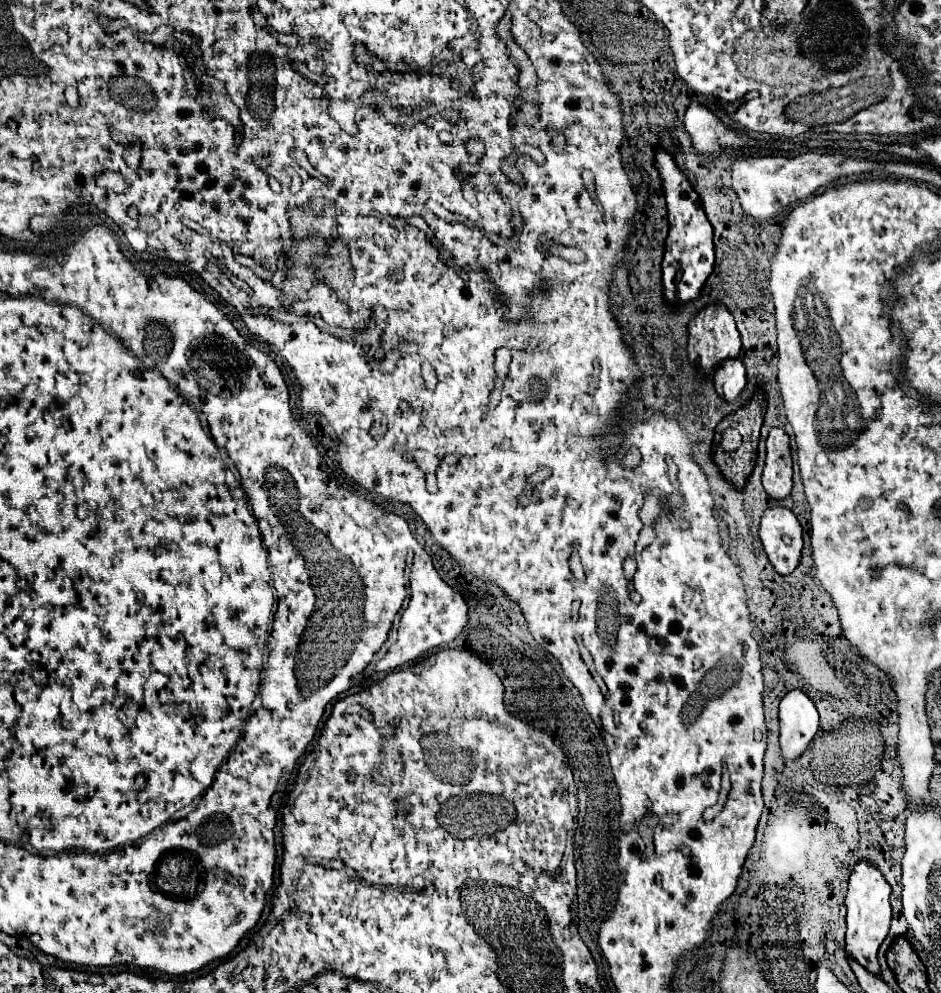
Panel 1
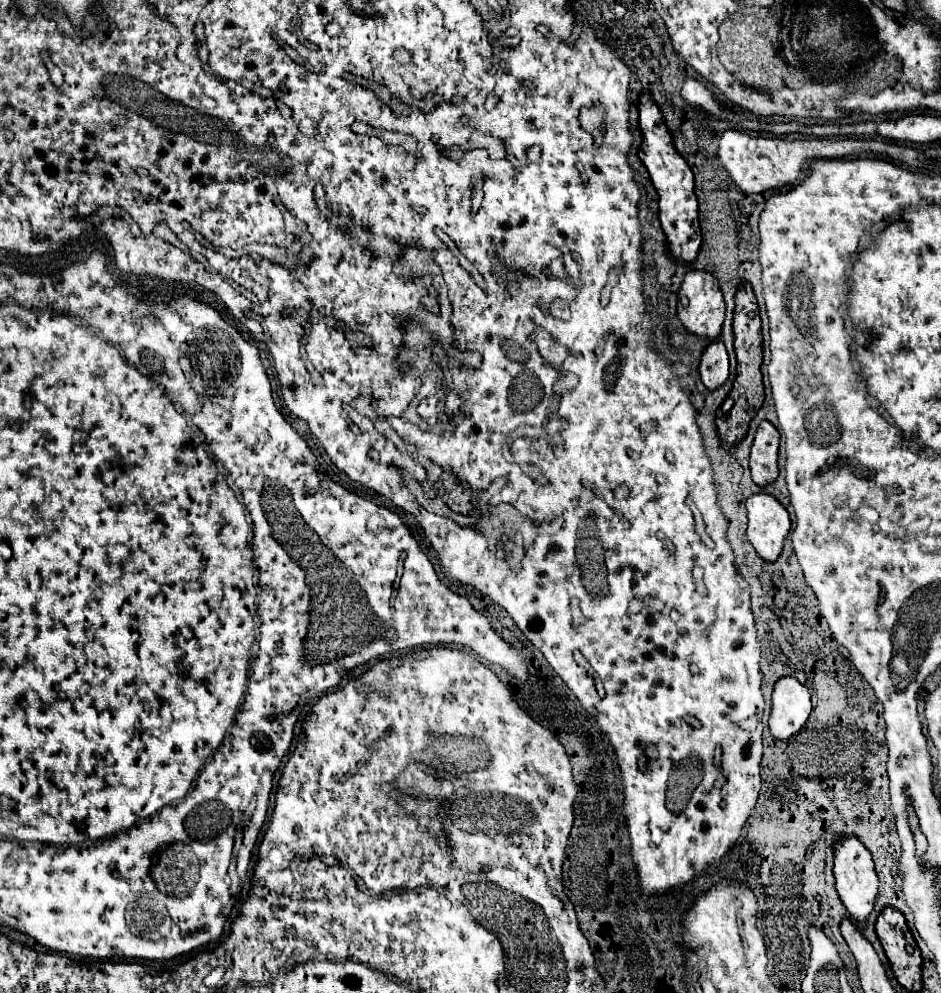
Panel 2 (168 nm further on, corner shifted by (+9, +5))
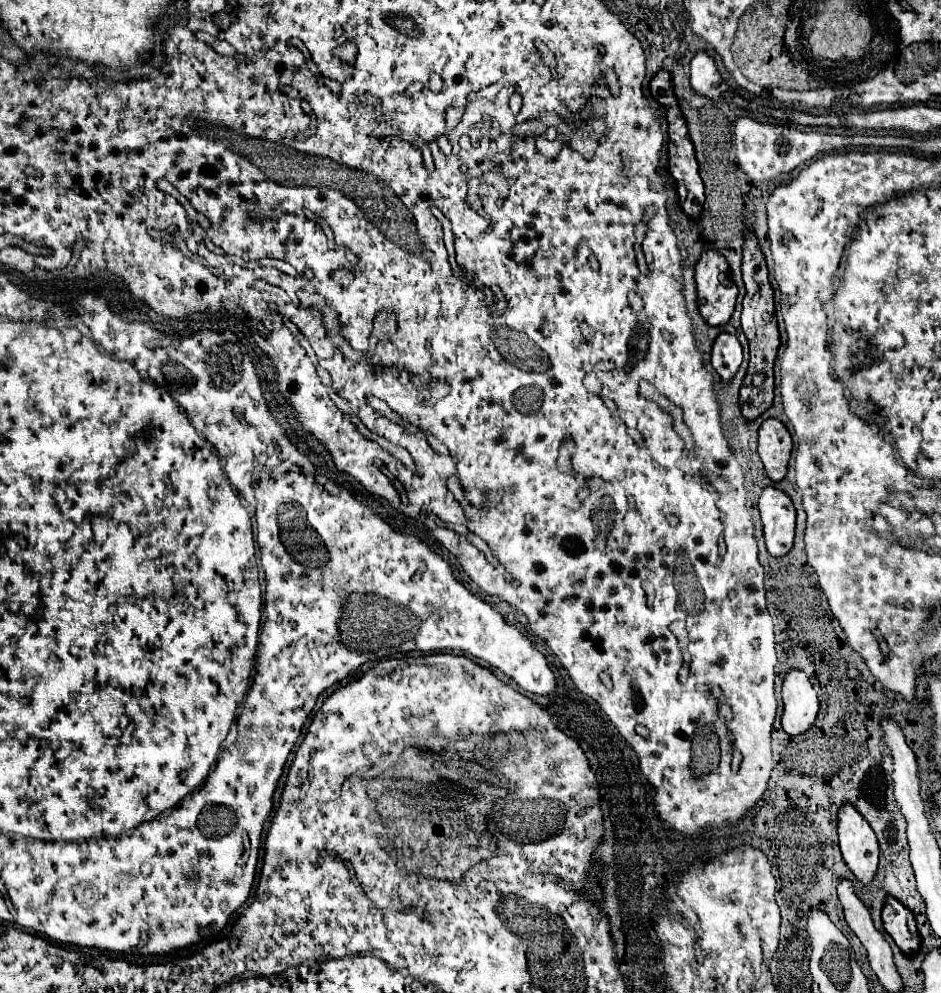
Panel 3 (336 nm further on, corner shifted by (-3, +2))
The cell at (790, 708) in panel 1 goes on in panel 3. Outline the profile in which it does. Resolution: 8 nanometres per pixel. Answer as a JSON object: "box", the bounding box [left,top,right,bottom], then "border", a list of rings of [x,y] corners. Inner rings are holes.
{"box":[783,670,819,736],"border":[[[791,670],[783,680],[783,730],[789,736],[807,732],[819,710],[817,692],[801,670]]]}

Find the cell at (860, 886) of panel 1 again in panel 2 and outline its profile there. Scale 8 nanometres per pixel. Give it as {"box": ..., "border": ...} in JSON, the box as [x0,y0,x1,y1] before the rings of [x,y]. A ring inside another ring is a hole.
{"box":[833,835,879,921],"border":[[[837,835],[833,863],[835,863],[833,873],[835,873],[835,881],[837,881],[837,893],[843,901],[843,905],[847,907],[849,915],[855,921],[865,921],[869,917],[869,913],[873,911],[873,903],[877,897],[877,887],[879,887],[879,879],[877,879],[877,873],[873,867],[871,853],[855,835]]]}

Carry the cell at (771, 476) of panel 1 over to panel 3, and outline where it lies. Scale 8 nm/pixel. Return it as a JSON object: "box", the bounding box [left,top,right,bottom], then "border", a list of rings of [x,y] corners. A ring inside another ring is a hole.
{"box":[759,418,791,482],"border":[[[769,418],[759,428],[759,456],[767,476],[773,482],[781,482],[787,474],[787,462],[791,454],[791,434],[785,424]]]}

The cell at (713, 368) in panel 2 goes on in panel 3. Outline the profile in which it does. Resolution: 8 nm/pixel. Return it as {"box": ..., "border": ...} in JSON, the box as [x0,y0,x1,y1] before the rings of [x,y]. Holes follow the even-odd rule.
{"box":[711,332,743,382],"border":[[[727,332],[719,334],[713,344],[711,364],[723,382],[729,382],[735,376],[735,372],[741,366],[741,358],[743,358],[743,354],[741,354],[739,340]]]}

